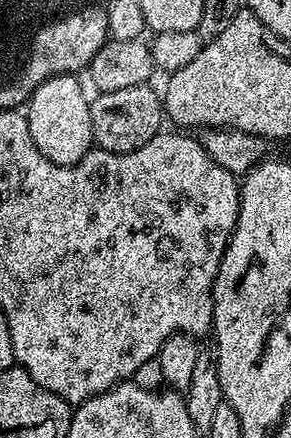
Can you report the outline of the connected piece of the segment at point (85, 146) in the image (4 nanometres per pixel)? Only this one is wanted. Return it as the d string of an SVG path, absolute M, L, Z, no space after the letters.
M73 75L51 77L47 79L27 102L27 127L31 131L31 139L35 139L35 147L51 163L56 165L74 165L94 148L93 128L91 127L90 98L85 97L78 78Z

